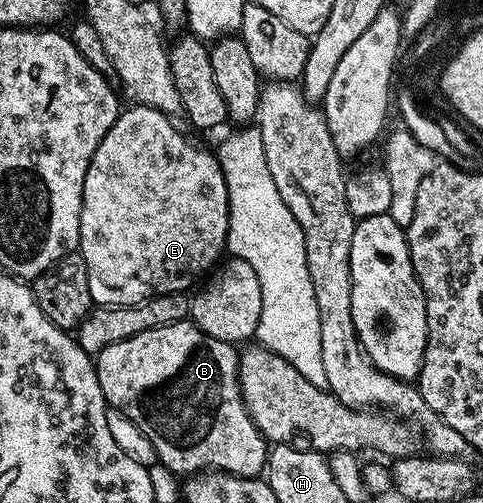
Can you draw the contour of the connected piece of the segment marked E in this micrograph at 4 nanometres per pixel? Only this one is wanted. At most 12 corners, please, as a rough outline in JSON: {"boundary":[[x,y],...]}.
{"boundary":[[122,109],[83,180],[99,306],[180,294],[218,265],[217,155]]}

